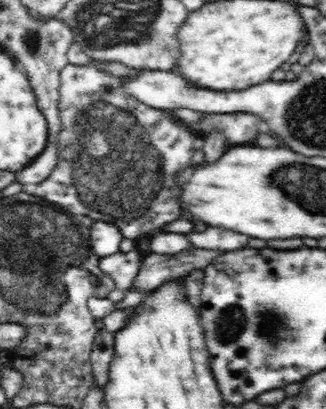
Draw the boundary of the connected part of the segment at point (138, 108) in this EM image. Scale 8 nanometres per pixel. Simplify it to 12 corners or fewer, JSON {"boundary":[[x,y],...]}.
{"boundary":[[97,59],[60,71],[22,191],[135,240],[180,218],[193,136]]}

